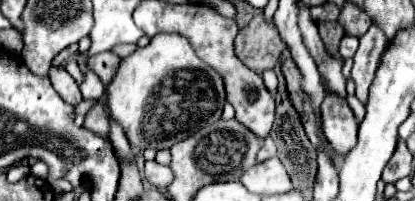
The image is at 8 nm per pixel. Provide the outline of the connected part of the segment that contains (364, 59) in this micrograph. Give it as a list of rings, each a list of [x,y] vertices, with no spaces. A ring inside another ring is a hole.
[[[376,24],[370,26],[370,30],[360,38],[360,46],[354,54],[352,80],[356,84],[356,98],[362,104],[368,102],[368,88],[376,76],[376,70],[380,66],[380,56],[386,44],[388,44],[388,38]]]

